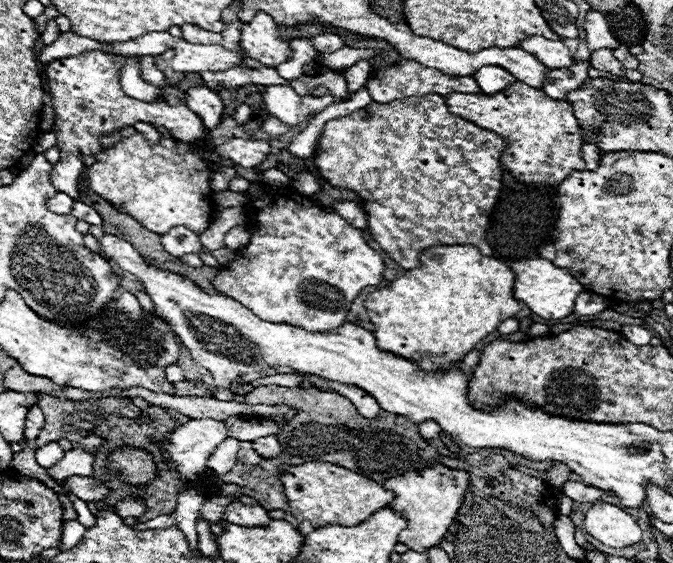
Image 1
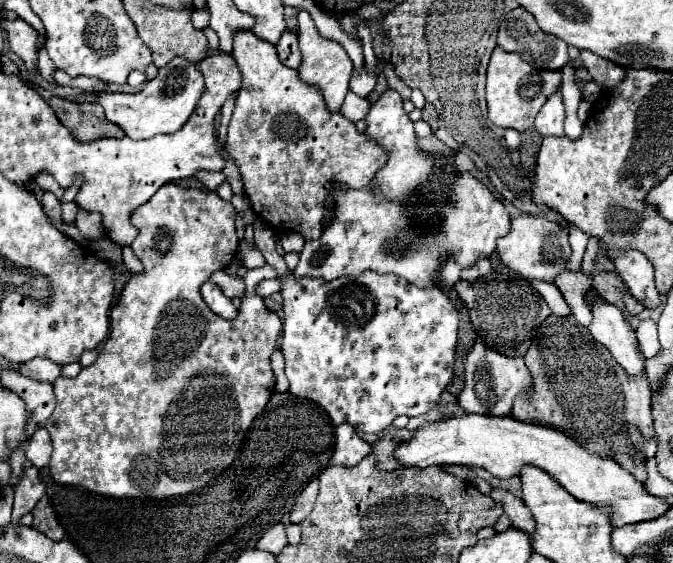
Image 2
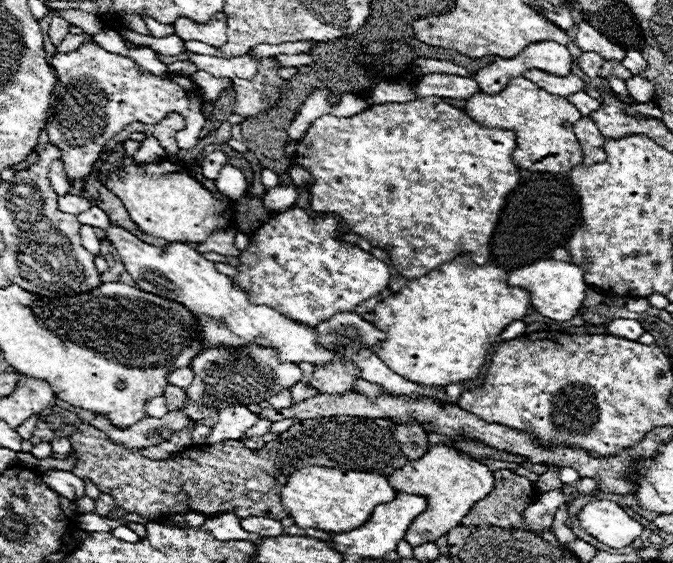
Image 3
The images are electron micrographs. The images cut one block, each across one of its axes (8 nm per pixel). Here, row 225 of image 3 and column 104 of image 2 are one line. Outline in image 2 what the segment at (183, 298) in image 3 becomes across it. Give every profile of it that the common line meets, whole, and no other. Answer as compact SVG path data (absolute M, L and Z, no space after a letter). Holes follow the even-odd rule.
M184 56L172 58L166 66L162 66L154 80L146 82L136 92L110 92L104 88L98 92L98 104L102 104L106 118L118 126L124 128L126 136L134 140L150 138L156 134L172 134L180 126L186 124L186 120L192 116L200 96L204 94L204 76L198 70L198 62L192 64L184 60Z

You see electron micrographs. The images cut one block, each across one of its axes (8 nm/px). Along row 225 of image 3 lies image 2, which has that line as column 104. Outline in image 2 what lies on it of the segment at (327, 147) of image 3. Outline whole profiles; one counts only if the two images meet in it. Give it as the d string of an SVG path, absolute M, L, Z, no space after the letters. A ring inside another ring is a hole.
M166 184L144 206L140 206L132 214L132 224L136 224L136 228L138 228L138 236L132 242L132 250L134 250L136 258L144 264L144 272L130 274L130 280L126 282L118 304L110 310L110 334L104 342L104 348L98 354L98 360L92 366L82 368L76 378L60 376L54 382L56 410L52 412L52 416L46 422L46 430L50 432L52 442L54 442L54 454L48 464L48 472L54 482L66 484L66 486L82 486L94 494L112 496L112 498L140 498L140 496L174 498L174 496L192 494L198 488L208 486L212 480L216 480L216 476L224 474L230 466L250 466L250 474L254 474L258 464L264 464L264 456L266 456L266 466L270 464L270 460L292 460L292 504L294 504L296 496L302 492L302 488L320 476L320 472L328 464L328 458L332 456L332 448L334 448L334 424L325 412L322 412L322 420L312 420L312 418L316 418L316 414L312 410L306 410L306 420L304 420L306 424L298 424L298 428L282 428L282 426L266 426L266 424L258 426L258 420L264 414L266 404L274 392L274 374L270 368L270 356L276 348L276 338L282 330L282 322L280 322L278 314L270 312L266 308L264 300L256 294L256 284L264 278L274 278L276 270L270 264L264 264L260 268L254 268L252 272L246 272L246 294L244 294L240 312L234 320L224 320L224 318L216 316L204 304L204 298L200 296L200 284L204 280L208 280L214 270L226 268L238 250L234 218L236 218L236 212L234 212L232 202L222 200L216 192L204 192L198 188L182 188L180 184Z

